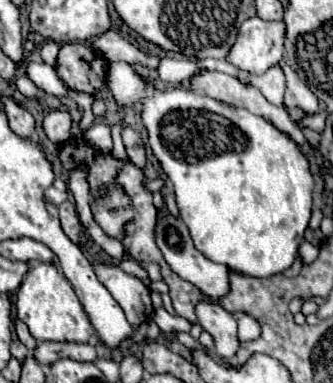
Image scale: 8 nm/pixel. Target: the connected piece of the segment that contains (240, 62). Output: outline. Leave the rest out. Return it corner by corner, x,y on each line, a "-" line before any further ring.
251,17
239,27
237,43
231,55
227,55
227,61
249,73
265,73
283,59
283,53
285,23

